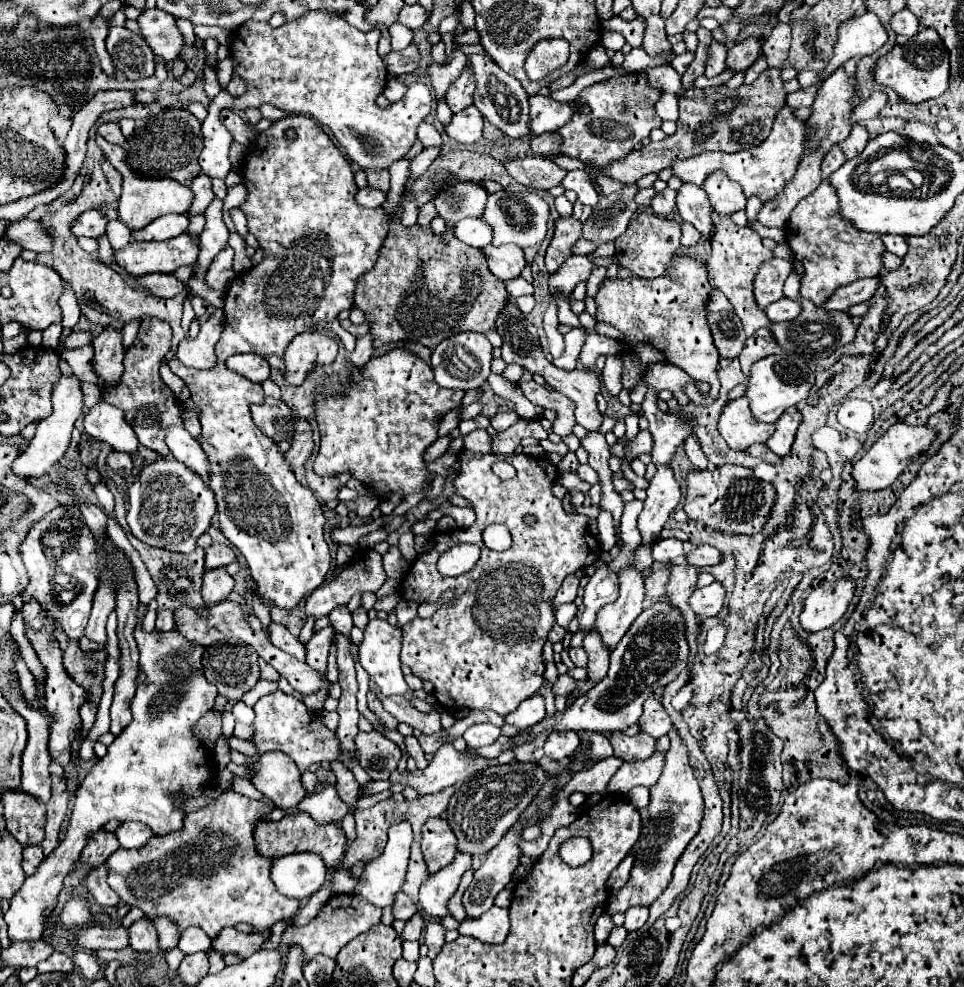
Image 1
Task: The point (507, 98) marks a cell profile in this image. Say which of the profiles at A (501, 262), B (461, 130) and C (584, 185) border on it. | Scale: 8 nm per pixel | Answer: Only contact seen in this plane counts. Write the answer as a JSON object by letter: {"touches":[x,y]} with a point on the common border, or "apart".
{"A":"apart","B":{"touches":[478,111]},"C":"apart"}

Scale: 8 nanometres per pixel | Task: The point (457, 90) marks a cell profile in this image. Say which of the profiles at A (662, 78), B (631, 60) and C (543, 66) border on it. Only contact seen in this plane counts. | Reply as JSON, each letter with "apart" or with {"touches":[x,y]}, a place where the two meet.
{"A":"apart","B":"apart","C":"apart"}

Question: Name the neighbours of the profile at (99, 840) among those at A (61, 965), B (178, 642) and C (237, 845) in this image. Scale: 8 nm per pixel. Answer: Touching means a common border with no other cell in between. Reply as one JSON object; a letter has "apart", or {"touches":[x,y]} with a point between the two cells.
{"A":"apart","B":{"touches":[86,842]},"C":{"touches":[110,854]}}

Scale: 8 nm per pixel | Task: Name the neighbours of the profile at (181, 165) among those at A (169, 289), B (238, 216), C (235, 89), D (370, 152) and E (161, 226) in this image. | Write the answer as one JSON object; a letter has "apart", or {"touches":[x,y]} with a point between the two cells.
{"A":"apart","B":"apart","C":"apart","D":{"touches":[202,147]},"E":"apart"}

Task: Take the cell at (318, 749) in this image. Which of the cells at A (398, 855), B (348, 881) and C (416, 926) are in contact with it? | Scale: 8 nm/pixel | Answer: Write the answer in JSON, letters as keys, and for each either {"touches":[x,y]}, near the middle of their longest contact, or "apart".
{"A":"apart","B":"apart","C":"apart"}

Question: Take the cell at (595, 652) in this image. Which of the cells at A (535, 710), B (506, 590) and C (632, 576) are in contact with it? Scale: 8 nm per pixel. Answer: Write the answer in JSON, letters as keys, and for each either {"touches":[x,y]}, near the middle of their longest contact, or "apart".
{"A":"apart","B":"apart","C":{"touches":[601,640]}}

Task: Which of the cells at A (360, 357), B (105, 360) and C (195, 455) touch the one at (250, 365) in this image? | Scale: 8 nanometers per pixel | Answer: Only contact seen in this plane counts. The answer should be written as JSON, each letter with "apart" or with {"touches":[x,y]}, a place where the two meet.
{"A":"apart","B":"apart","C":"apart"}

